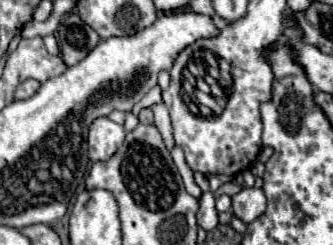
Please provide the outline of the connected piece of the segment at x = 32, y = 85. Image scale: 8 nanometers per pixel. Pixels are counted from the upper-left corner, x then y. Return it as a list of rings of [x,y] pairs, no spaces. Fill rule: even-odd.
[[[24,80],[18,90],[16,90],[16,100],[24,100],[24,98],[30,98],[36,94],[36,90],[40,88],[40,82],[38,80]]]

